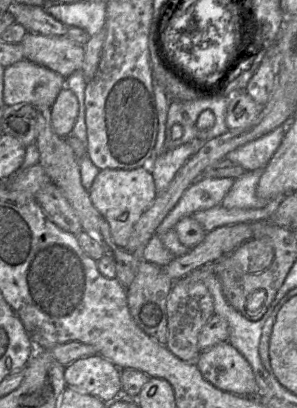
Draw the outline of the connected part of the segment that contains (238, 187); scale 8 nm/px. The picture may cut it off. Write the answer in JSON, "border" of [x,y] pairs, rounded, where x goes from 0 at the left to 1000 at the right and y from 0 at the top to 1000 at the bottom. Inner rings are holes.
{"border":[[[886,414],[828,419],[791,439],[781,461],[771,466],[747,505],[764,512],[879,512],[896,507],[909,493],[929,488],[886,488],[865,480],[862,461],[882,429]]]}

